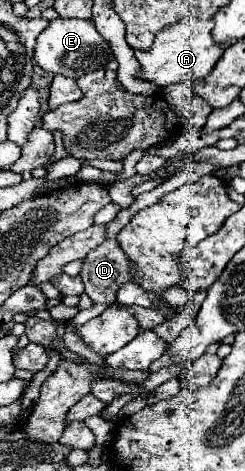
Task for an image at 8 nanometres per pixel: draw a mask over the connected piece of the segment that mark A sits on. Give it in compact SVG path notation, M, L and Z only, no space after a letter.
M185 18L185 20L179 20L177 24L171 24L169 28L163 28L155 36L149 52L135 52L143 68L141 78L161 88L175 82L193 82L193 80L205 78L213 70L221 54L225 52L225 48L221 48L221 44L213 40L211 30L213 30L213 18L211 20Z

